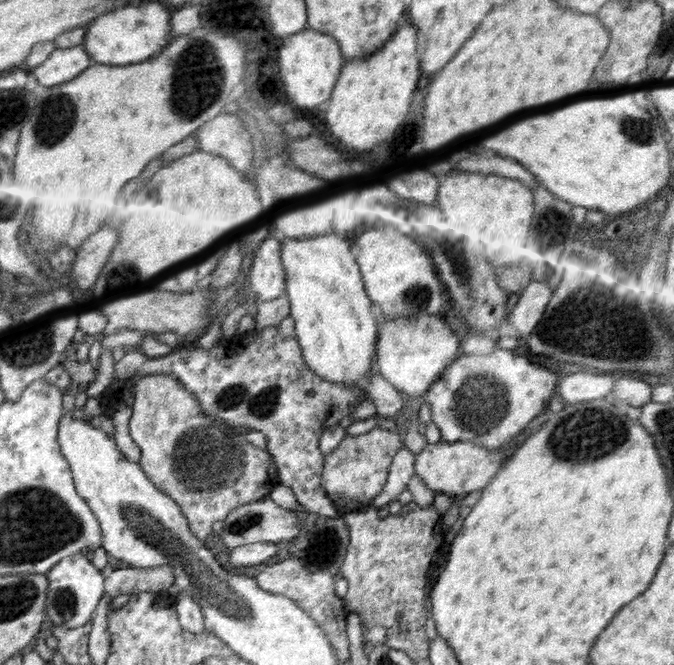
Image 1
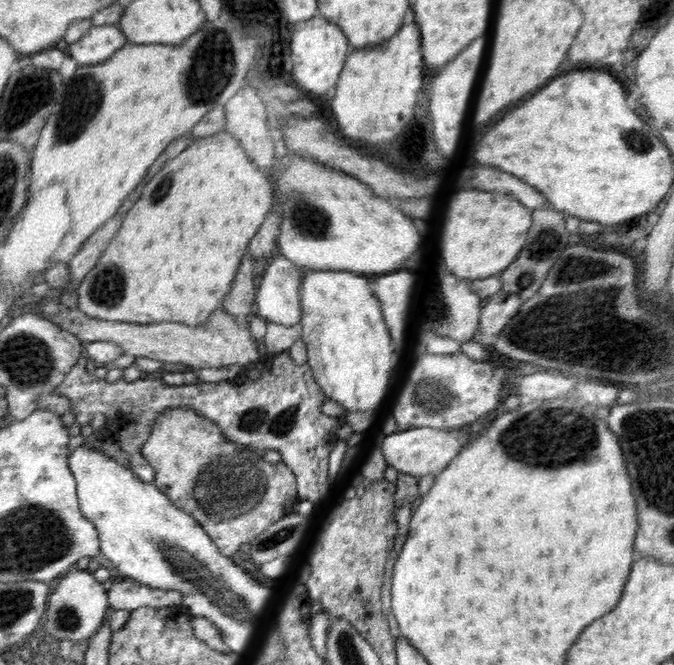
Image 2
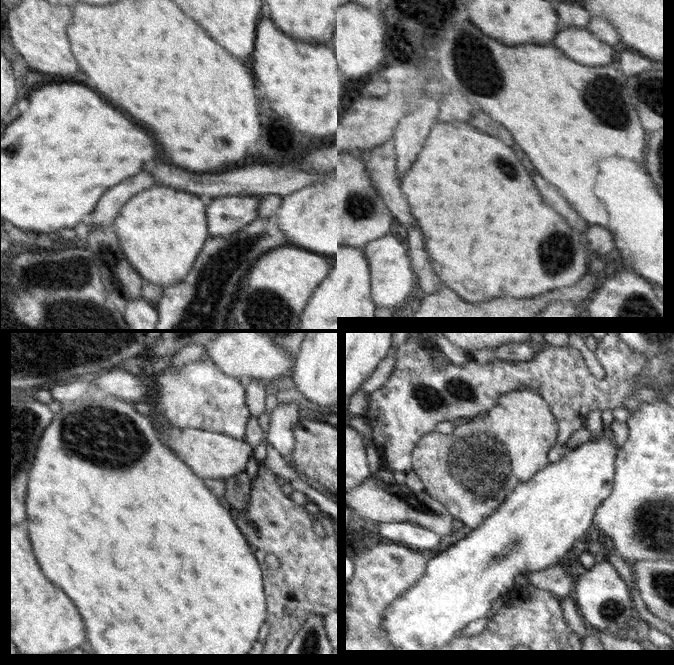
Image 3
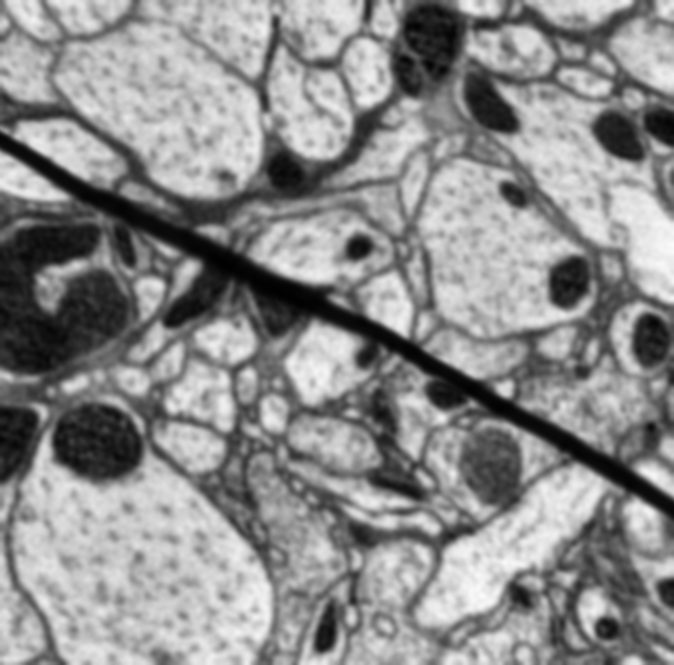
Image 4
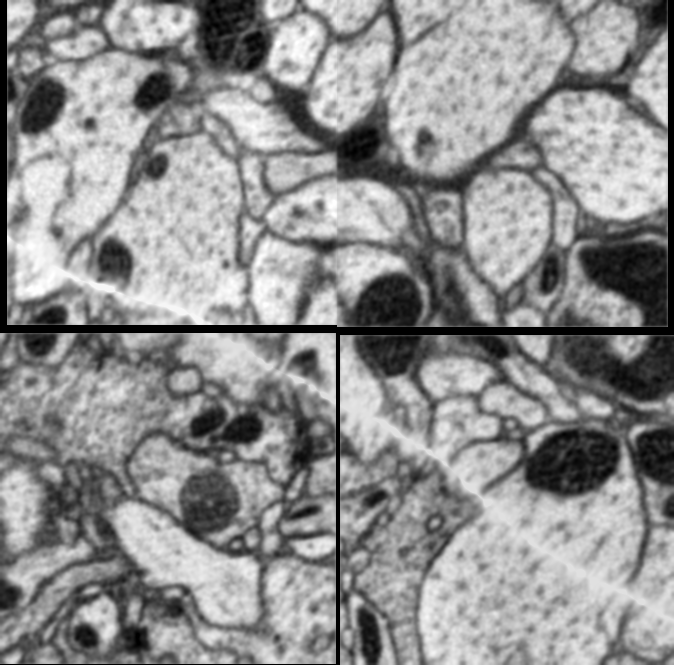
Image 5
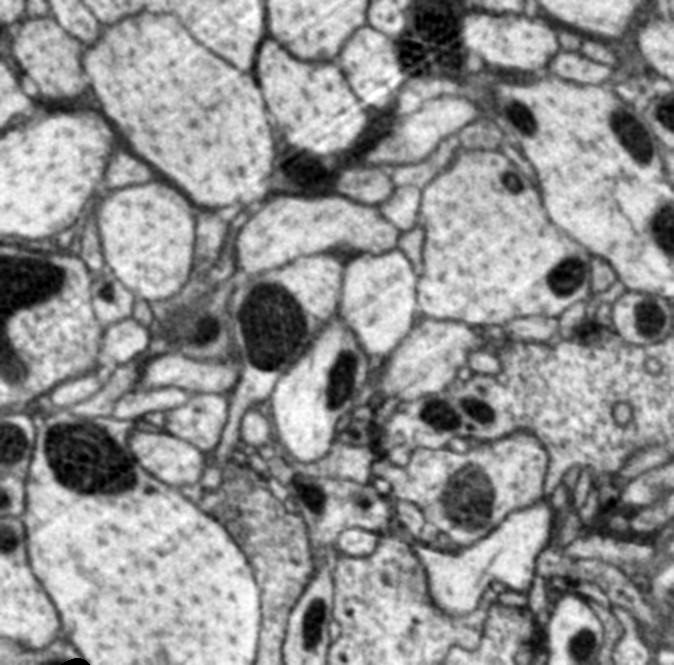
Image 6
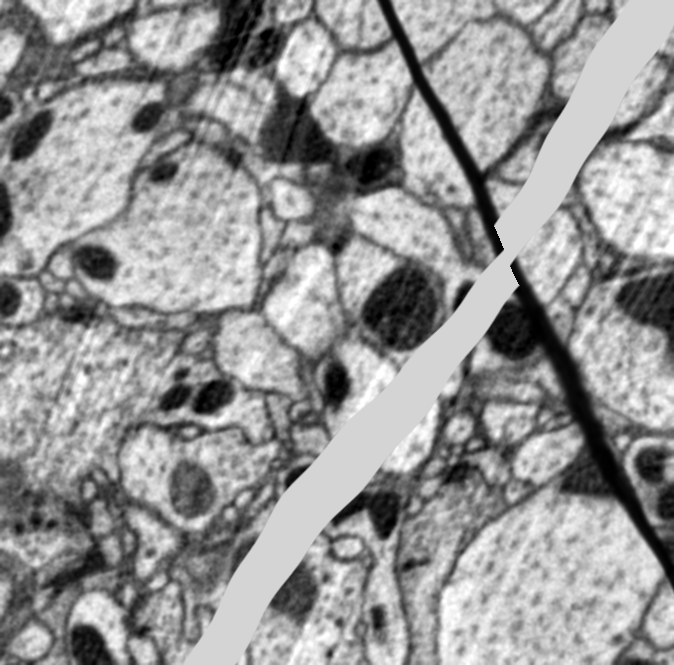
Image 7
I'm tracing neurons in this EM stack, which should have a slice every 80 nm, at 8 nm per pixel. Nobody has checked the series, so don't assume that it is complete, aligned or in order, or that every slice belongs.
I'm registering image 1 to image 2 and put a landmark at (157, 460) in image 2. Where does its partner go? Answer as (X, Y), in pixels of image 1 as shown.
(140, 438)

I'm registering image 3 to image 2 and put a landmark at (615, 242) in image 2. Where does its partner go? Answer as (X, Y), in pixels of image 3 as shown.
(41, 246)

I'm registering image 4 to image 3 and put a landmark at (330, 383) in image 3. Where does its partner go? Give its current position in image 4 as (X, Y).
(329, 371)

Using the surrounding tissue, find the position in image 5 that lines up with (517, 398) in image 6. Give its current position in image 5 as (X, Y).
(161, 412)

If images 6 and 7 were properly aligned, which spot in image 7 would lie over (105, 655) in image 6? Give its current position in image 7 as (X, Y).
(593, 662)

